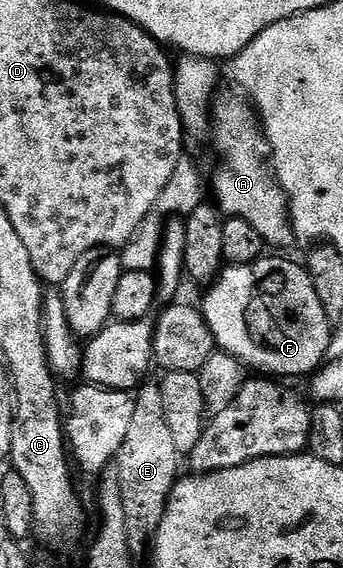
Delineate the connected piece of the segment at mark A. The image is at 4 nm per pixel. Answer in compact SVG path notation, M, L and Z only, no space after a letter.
M243 97L240 98L222 99L216 106L216 115L212 118L212 146L220 157L220 171L210 178L210 190L211 193L212 190L216 193L214 202L221 215L248 221L264 237L269 247L284 246L294 238L292 220L288 216L288 199L284 197L283 190L270 173L270 151L268 139L264 137L264 127L255 109Z

